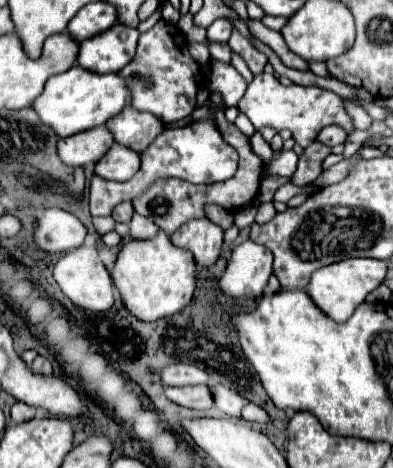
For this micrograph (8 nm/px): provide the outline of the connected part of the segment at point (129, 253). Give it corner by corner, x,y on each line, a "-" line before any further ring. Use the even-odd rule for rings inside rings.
161,230
151,240
129,240
121,246
113,268
113,282
125,302
125,308
143,322
177,314
183,310
195,292
197,266
191,254
171,244
169,236

